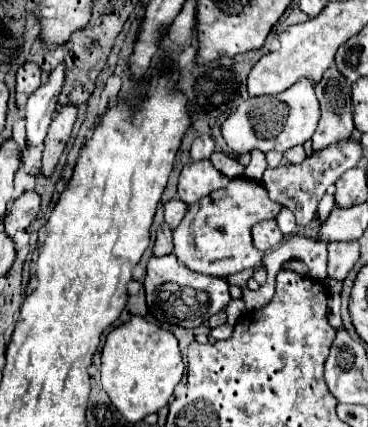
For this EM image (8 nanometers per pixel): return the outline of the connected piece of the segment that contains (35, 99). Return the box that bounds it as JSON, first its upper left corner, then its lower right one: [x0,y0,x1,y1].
[25,64,65,144]

